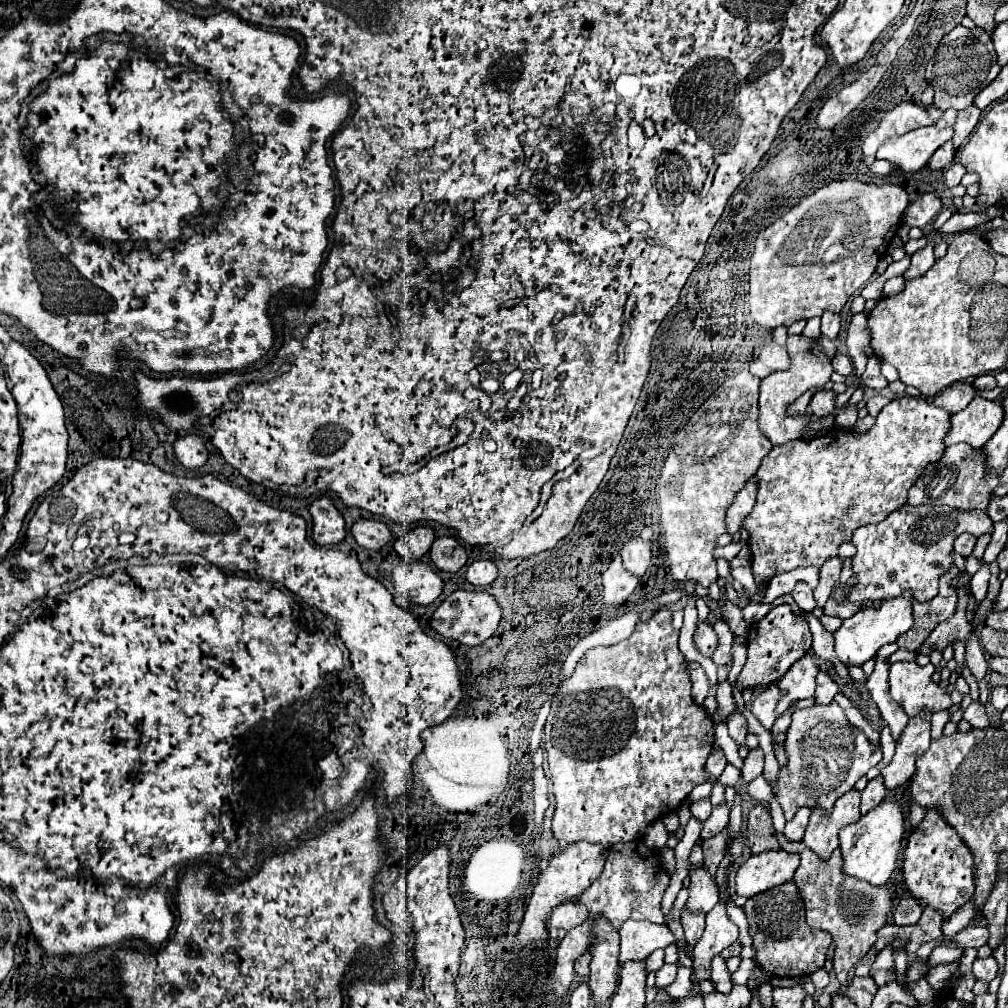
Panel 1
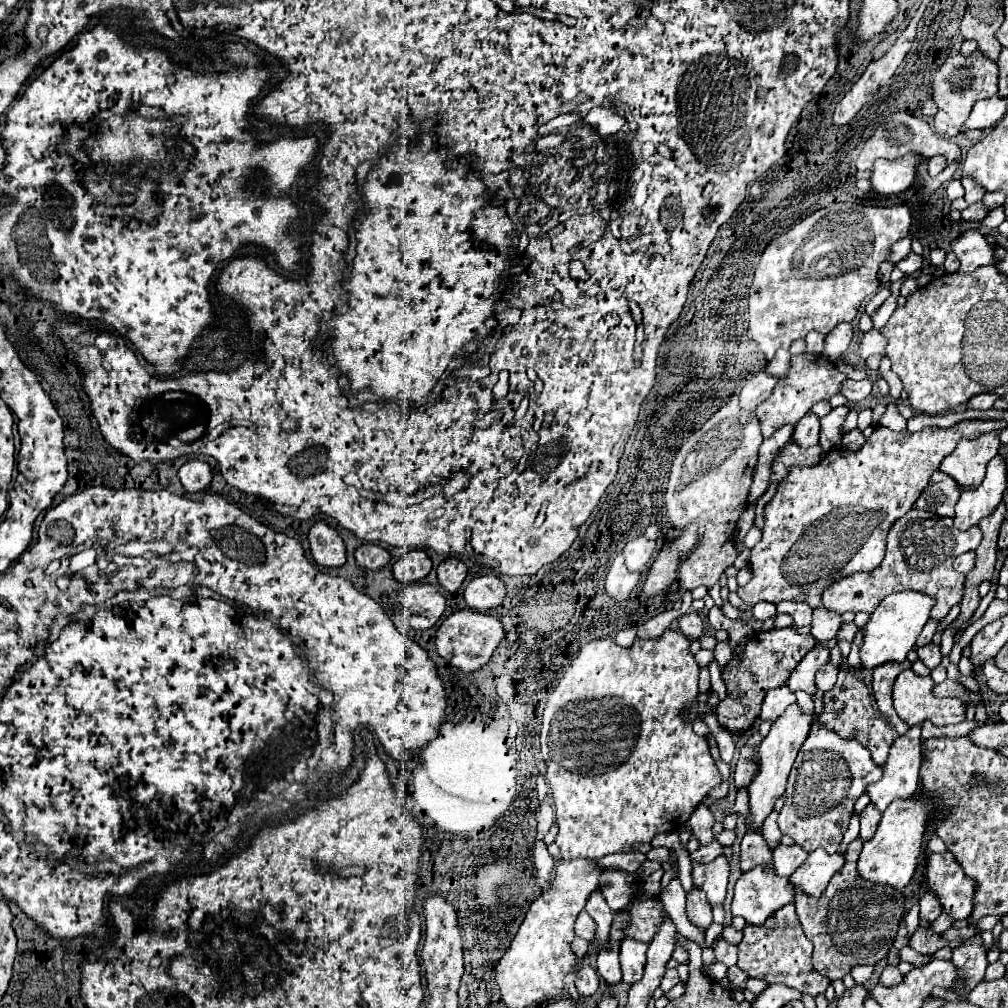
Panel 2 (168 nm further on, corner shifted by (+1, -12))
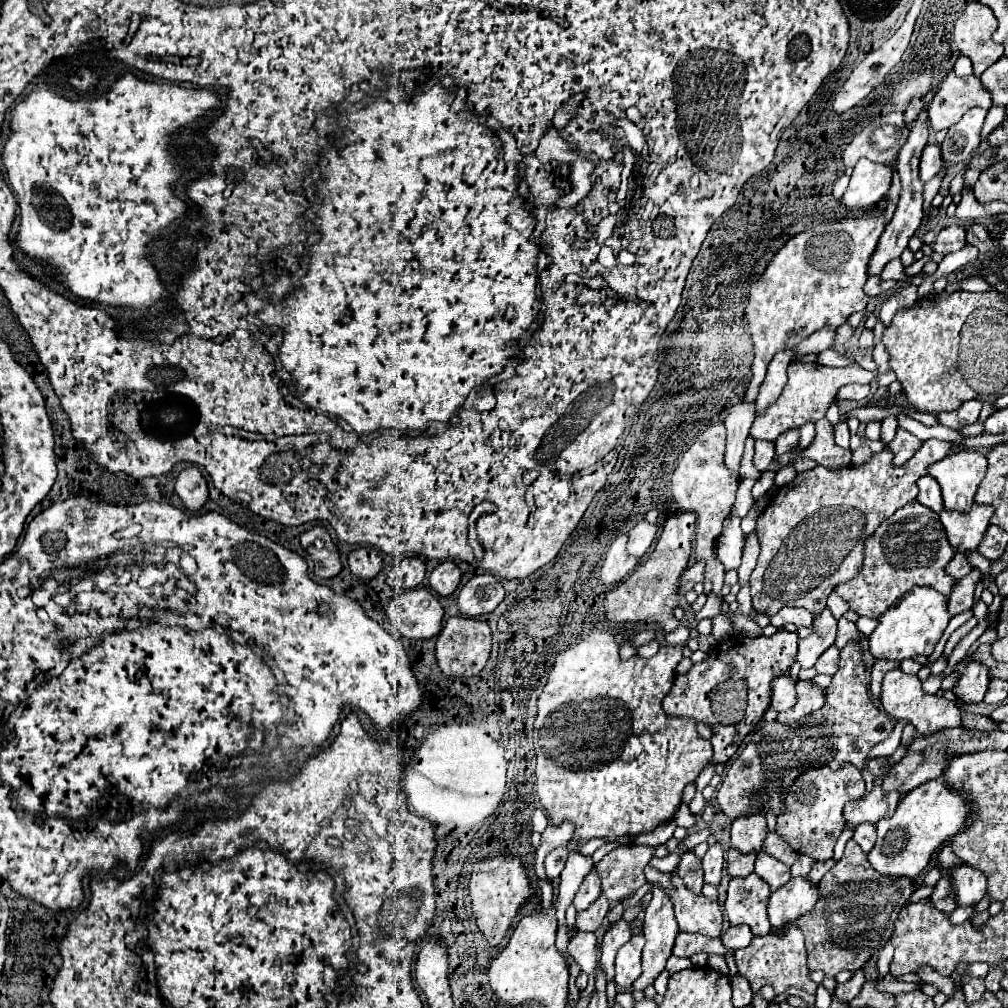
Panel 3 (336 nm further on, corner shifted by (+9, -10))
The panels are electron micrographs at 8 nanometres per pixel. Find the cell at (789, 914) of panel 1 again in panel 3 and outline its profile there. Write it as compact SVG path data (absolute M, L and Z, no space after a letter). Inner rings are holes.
M786 926L782 934L774 934L774 930L762 938L754 936L752 942L746 948L740 948L734 952L738 974L742 974L754 992L760 990L760 986L770 984L776 994L782 994L788 986L798 986L808 994L816 994L818 984L812 982L810 970L806 966L806 948L804 948L804 938L802 930L798 926Z

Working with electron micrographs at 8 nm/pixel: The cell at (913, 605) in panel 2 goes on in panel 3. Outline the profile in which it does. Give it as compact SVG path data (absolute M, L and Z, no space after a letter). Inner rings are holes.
M914 588L910 590L910 594L904 594L894 606L890 606L886 614L878 616L878 626L868 636L868 650L874 658L888 658L898 662L916 654L930 656L948 622L950 614L946 610L946 598L934 588Z

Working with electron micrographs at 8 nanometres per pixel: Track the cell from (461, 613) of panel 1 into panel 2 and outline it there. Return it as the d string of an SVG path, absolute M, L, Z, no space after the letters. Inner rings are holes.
M458 610L452 616L448 616L436 634L436 650L438 654L450 662L454 668L460 668L464 672L474 672L488 664L492 658L498 642L502 640L504 630L502 622L490 614L474 612L474 610Z

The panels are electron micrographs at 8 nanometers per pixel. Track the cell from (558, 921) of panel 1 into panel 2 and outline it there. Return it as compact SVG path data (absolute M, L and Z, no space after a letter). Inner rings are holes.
M580 912L578 920L576 920L576 926L574 926L574 932L576 932L576 936L582 936L582 938L588 940L588 942L594 940L596 924L594 924L594 920L590 918L588 912Z

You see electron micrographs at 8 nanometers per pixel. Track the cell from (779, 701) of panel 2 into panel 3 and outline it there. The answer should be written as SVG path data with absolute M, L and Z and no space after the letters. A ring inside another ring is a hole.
M788 674L776 678L772 682L772 690L770 690L770 708L776 710L776 712L784 712L784 710L790 710L794 704L796 704L796 692L794 692L794 682L790 680Z

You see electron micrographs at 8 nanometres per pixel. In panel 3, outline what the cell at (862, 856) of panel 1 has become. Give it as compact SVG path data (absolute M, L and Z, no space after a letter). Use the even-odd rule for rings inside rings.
M942 778L924 782L922 786L902 796L896 812L890 818L882 818L882 822L878 822L878 840L874 844L874 850L870 850L868 854L870 866L874 866L874 870L878 870L880 874L916 878L928 866L932 852L964 828L968 814L970 806L966 798L950 790Z

